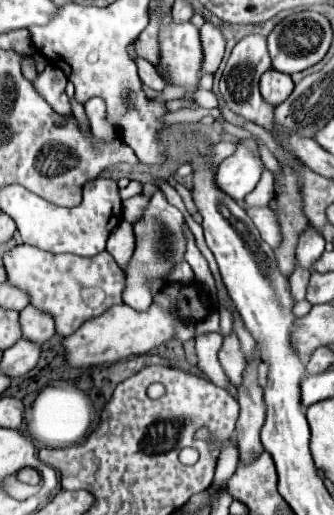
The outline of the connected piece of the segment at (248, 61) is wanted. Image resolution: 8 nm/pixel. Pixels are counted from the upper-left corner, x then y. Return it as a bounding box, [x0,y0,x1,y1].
[220,35,274,129]

